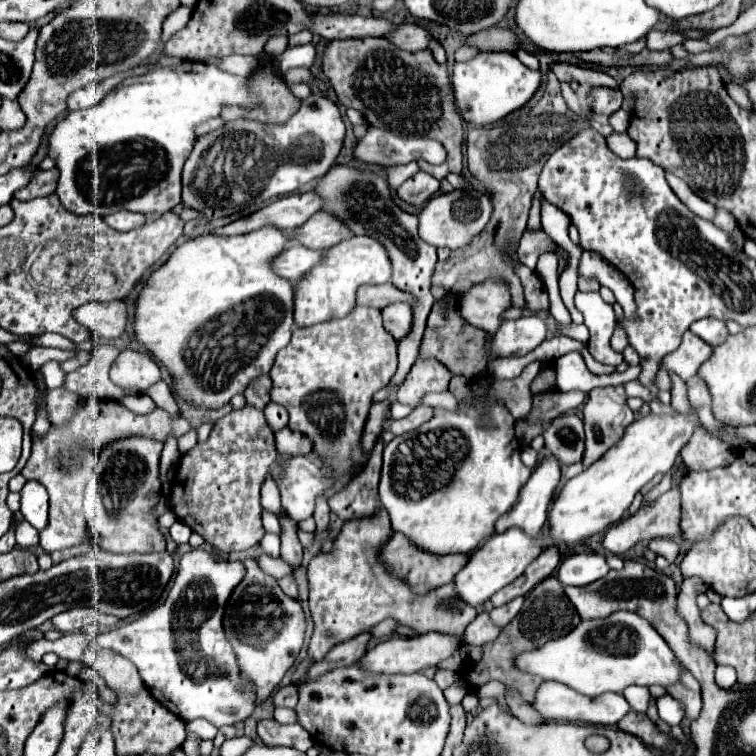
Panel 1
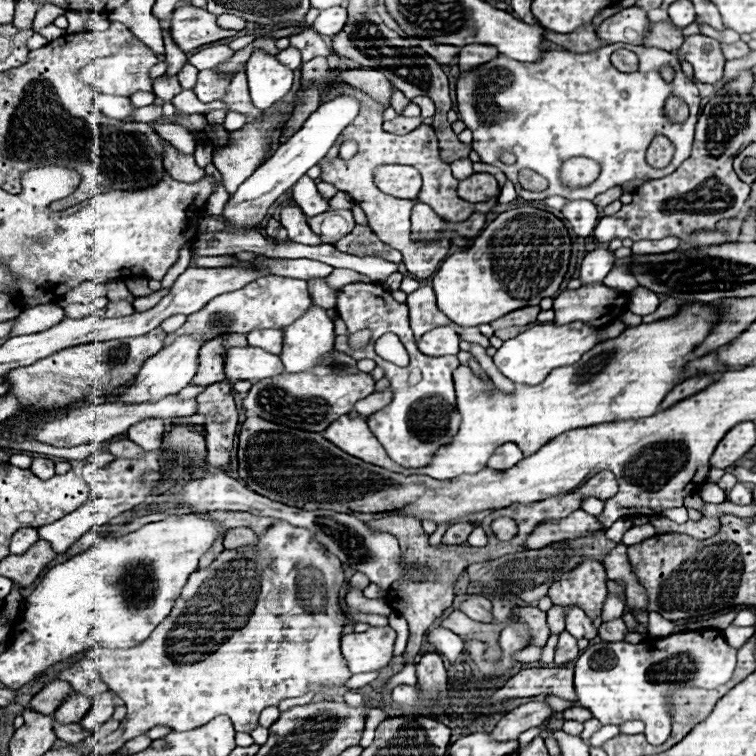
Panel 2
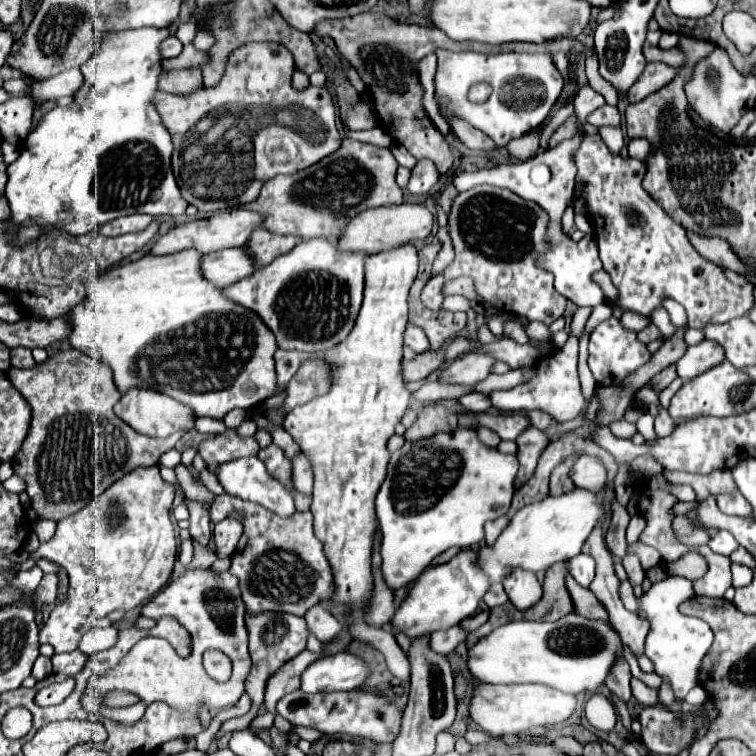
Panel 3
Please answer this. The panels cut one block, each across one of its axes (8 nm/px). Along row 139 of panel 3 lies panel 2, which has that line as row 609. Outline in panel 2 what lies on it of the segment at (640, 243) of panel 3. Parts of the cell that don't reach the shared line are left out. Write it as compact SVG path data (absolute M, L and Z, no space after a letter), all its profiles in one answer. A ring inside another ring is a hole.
M586 560L586 564L574 568L568 578L558 580L548 592L554 604L576 604L592 620L600 616L606 594L606 572L596 560Z

